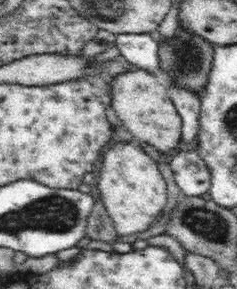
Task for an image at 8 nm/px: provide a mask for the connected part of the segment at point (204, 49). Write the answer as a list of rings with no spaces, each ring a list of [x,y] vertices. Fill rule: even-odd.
[[[182,24],[175,26],[175,31],[171,37],[155,36],[155,38],[157,41],[157,61],[160,65],[159,75],[161,77],[168,75],[168,79],[165,79],[164,82],[167,83],[170,80],[172,85],[176,85],[177,88],[195,92],[201,96],[209,78],[214,44],[203,39],[202,36],[194,34],[194,31],[190,31]]]

